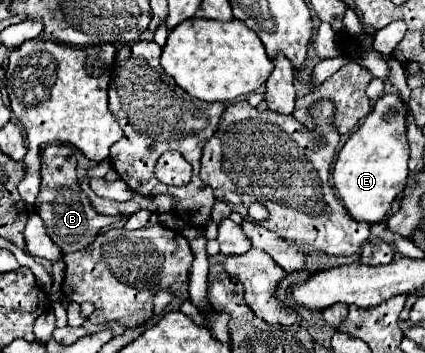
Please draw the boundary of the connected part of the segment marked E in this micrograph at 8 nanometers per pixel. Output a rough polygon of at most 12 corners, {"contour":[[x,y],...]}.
{"contour":[[384,95],[334,163],[358,223],[386,223],[408,177],[406,107]]}

